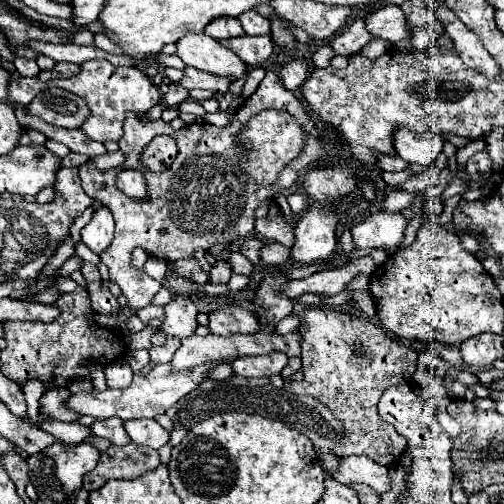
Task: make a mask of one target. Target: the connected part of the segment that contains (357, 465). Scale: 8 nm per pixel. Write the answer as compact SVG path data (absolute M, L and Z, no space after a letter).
M353 455L353 457L345 457L341 459L339 465L339 473L335 475L335 479L339 483L365 483L369 487L373 487L373 491L387 493L391 489L391 477L387 467L371 461L365 455Z

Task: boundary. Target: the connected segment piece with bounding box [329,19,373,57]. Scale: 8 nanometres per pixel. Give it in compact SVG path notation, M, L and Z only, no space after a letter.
M355 19L343 33L339 33L329 45L333 47L335 55L355 55L361 51L361 47L365 47L373 37L369 37L363 19Z

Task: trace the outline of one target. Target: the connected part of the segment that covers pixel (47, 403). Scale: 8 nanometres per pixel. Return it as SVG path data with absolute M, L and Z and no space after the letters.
M67 387L61 389L53 389L43 393L40 398L40 411L51 415L54 419L63 422L74 422L78 420L82 414L76 413L66 407L65 401L63 399L63 390L69 390Z

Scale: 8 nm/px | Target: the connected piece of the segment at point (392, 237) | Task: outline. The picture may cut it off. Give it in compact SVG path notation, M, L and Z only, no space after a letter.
M377 211L373 217L369 217L369 221L363 221L351 227L353 243L357 249L363 249L363 251L371 251L377 247L395 249L403 239L405 227L407 227L407 221L401 217L401 213Z

